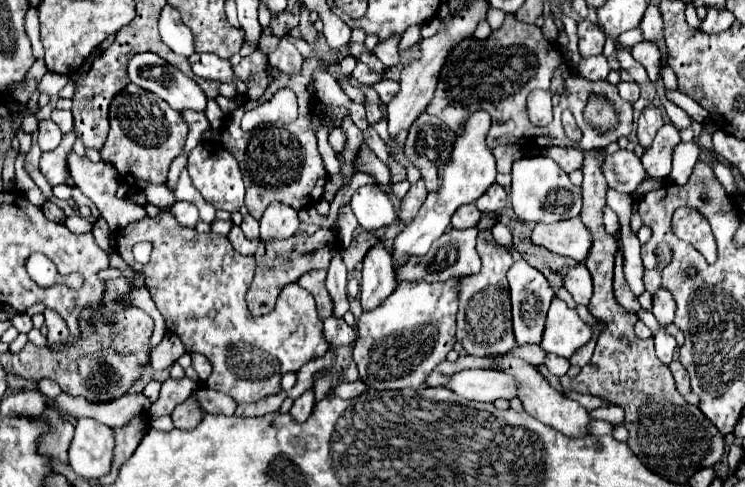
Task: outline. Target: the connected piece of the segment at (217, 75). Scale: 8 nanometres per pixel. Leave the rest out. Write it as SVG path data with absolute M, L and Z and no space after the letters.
M192 54L188 60L190 60L192 72L196 76L206 78L206 80L218 80L218 82L234 84L237 95L245 95L247 86L240 78L236 78L232 74L232 64L228 60L222 60L222 58L212 56L212 54Z

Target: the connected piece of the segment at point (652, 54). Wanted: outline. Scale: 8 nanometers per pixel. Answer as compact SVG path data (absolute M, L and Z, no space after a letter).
M640 42L632 46L632 56L646 68L652 82L660 78L660 50L652 42Z

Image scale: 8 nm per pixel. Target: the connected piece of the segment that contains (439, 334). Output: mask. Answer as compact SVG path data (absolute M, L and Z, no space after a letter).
M458 276L434 284L402 280L378 308L362 312L358 318L358 340L354 344L354 362L360 380L374 390L424 388L430 372L456 344L458 292Z

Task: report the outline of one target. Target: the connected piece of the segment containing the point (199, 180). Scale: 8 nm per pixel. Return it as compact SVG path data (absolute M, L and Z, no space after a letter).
M200 142L188 156L190 164L190 178L194 186L202 192L204 200L210 202L218 210L236 212L244 204L244 180L240 176L240 168L236 164L236 158L228 154L228 150L222 144L214 142Z

